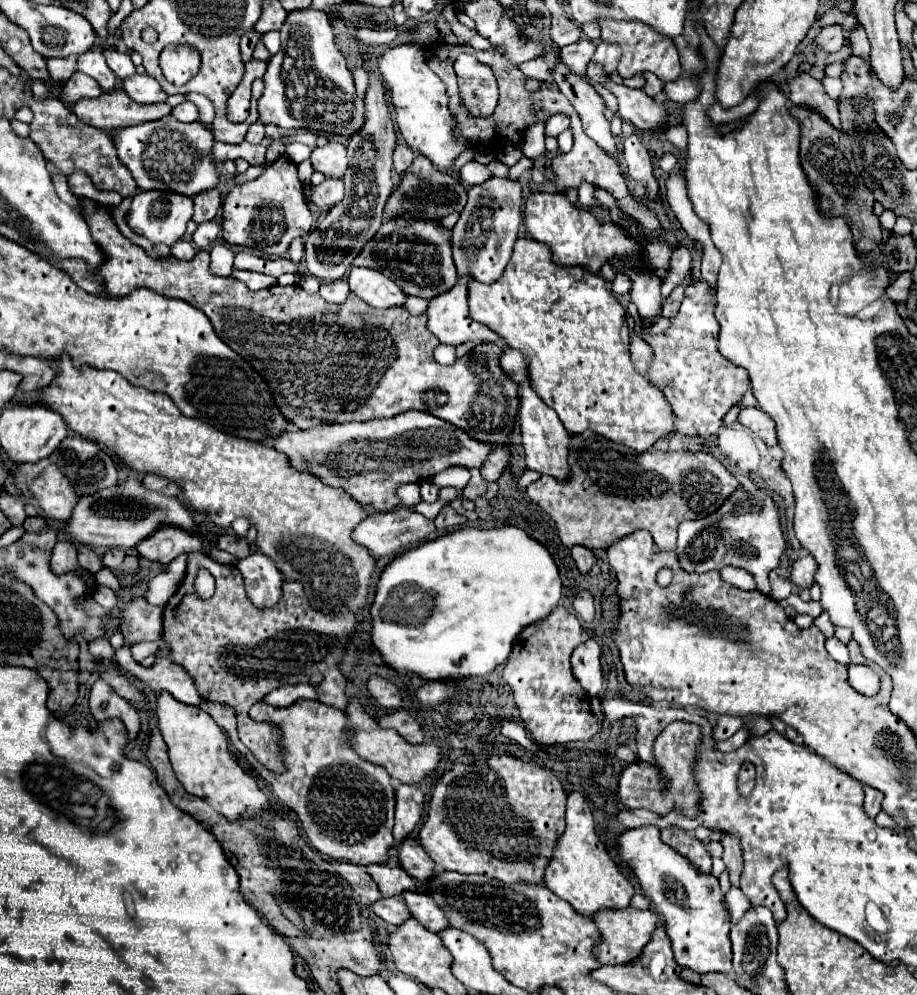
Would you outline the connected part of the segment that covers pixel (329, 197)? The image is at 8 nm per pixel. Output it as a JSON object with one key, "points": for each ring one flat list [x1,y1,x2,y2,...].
{"points":[[325,178,319,186,309,186,311,202,319,208,333,208,345,196,342,179]]}

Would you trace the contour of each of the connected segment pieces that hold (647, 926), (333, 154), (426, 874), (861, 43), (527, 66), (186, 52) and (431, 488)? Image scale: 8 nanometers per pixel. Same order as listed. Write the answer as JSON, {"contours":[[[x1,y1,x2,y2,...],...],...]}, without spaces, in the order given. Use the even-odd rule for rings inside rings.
{"contours":[[[621,908,621,910,601,910,593,916,593,922,599,928,601,940,595,944,593,956,599,964,625,964,635,960,643,946,651,940,651,934,657,924,657,914,653,910,637,910,637,908]],[[329,142,323,148,315,148,311,152,311,164,325,176,343,176,347,170,347,150,339,142]],[[405,838,399,846,399,864,409,872,409,876,417,878,419,882,425,882,435,872,435,862,427,856,423,846,417,838]],[[857,22,857,28,853,28,853,32,851,32,851,48,853,48,855,56,861,56,869,64,871,44,869,44,869,40,865,36,865,28,861,28,859,22]],[[537,58,537,60,529,60,525,64,519,64,519,68,523,70,523,74,527,76,535,76,539,80,549,80,549,66,543,58]],[[185,44,169,46,161,52,161,70,165,78,175,86,187,84,197,74,199,66,201,66,201,54]],[[421,482,419,488,421,488,421,500,425,500,425,502,435,502,437,500,439,488,433,482]]]}

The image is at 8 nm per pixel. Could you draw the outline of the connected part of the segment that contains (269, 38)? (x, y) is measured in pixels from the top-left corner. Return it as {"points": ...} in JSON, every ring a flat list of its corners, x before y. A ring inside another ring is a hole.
{"points":[[267,32,267,34,263,36,263,44,267,46,267,50,269,50,271,56,277,54,279,48,281,48,281,36,279,36,279,32]]}

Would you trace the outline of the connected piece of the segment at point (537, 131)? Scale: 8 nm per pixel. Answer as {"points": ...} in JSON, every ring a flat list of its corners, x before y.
{"points":[[535,124,525,134,527,136,523,136,523,140,521,140,523,156,527,156,527,158,545,156,545,152,547,152,545,150,545,124]]}

